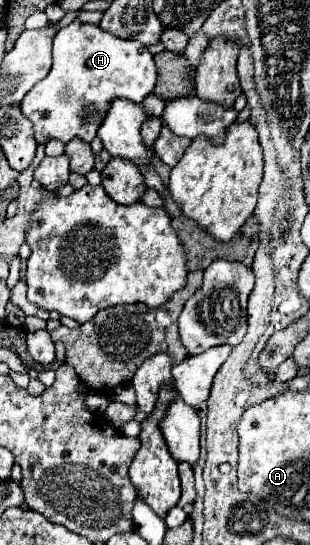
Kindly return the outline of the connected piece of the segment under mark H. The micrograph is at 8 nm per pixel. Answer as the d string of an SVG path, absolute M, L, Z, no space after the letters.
M75 19L53 39L53 65L49 75L41 79L19 105L25 117L33 123L35 141L39 145L49 143L51 139L67 143L73 137L91 143L113 97L141 103L153 91L155 81L157 71L153 55L145 45L113 37L93 23L81 23Z

